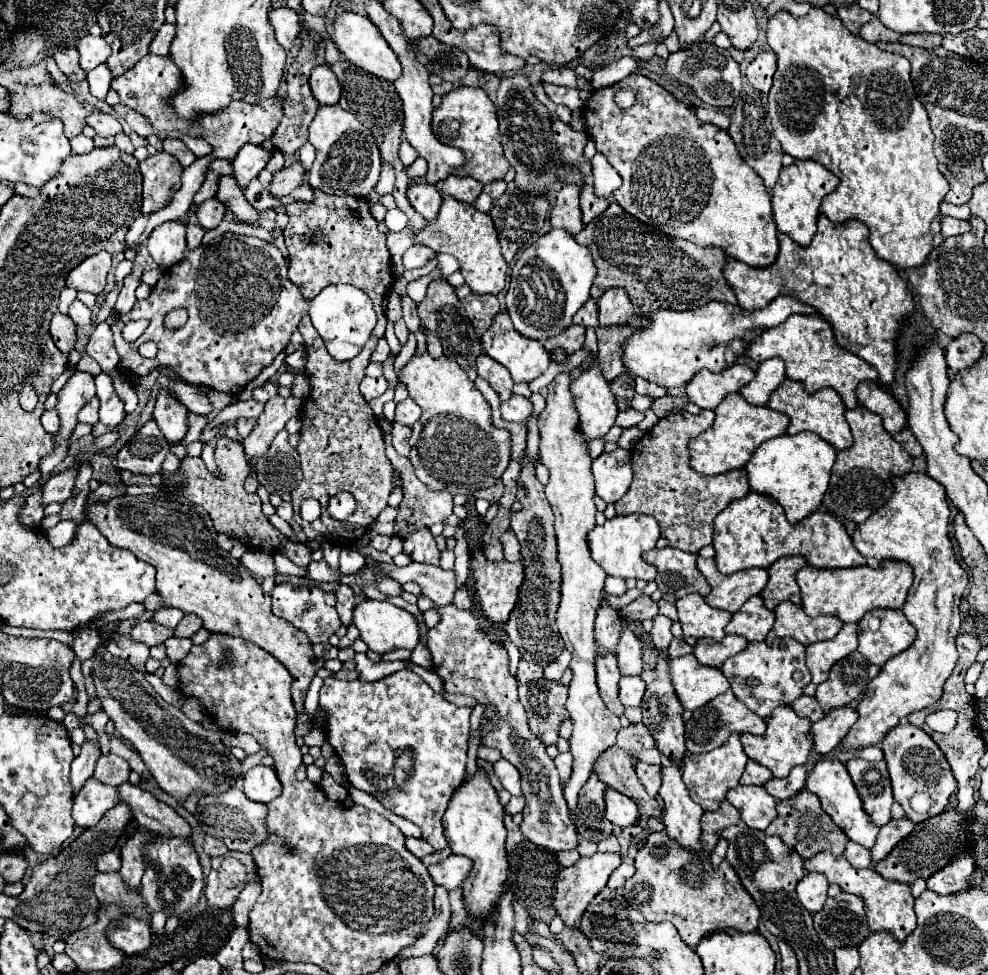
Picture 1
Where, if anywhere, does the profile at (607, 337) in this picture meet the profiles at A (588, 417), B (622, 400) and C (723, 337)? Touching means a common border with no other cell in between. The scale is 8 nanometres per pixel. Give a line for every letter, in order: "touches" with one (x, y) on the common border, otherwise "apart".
A: touches (602, 372)
B: touches (617, 376)
C: touches (621, 352)

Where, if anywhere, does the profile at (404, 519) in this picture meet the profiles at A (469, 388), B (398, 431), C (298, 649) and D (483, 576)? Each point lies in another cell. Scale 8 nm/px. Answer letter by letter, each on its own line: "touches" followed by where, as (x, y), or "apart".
A: touches (424, 482)
B: touches (398, 453)
C: apart
D: apart

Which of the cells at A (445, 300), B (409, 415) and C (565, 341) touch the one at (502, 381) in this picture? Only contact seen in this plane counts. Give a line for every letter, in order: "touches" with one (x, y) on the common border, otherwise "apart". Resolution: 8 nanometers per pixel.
A: touches (475, 365)
B: apart
C: apart

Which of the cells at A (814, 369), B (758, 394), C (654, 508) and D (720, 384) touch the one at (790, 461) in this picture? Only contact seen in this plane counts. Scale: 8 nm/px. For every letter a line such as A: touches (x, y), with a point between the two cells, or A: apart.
A: apart
B: apart
C: touches (747, 479)
D: apart

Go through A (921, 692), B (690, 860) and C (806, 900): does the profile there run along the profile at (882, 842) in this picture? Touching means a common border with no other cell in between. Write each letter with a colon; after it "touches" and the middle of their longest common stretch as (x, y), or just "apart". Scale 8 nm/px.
A: apart
B: apart
C: apart

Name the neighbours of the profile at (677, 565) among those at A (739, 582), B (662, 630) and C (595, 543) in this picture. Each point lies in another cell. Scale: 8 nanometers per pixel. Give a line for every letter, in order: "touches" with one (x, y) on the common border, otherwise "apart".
A: touches (703, 576)
B: apart
C: touches (649, 562)

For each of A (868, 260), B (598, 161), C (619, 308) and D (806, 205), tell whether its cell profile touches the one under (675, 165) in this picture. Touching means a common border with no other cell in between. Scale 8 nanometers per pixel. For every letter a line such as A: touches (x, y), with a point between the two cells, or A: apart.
A: touches (755, 266)
B: touches (614, 170)
C: apart
D: touches (772, 213)

